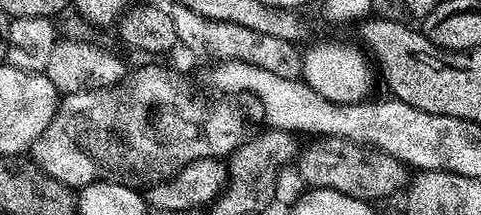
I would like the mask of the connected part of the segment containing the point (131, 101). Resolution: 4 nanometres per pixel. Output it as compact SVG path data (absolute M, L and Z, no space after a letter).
M142 66L135 74L133 71L133 73L129 75L128 84L114 86L111 90L86 90L82 94L65 95L58 103L56 116L52 116L52 124L48 124L48 128L44 128L42 135L34 142L32 147L32 161L48 176L60 180L65 186L71 188L90 185L92 185L90 187L93 187L95 184L105 182L120 182L124 186L145 188L148 186L156 186L159 182L167 182L169 178L173 178L176 172L180 172L180 168L192 164L192 160L200 160L201 158L225 159L227 156L233 154L235 148L242 145L243 141L242 118L228 103L209 102L206 98L198 99L197 96L194 95L193 88L178 75L169 74L162 66Z

